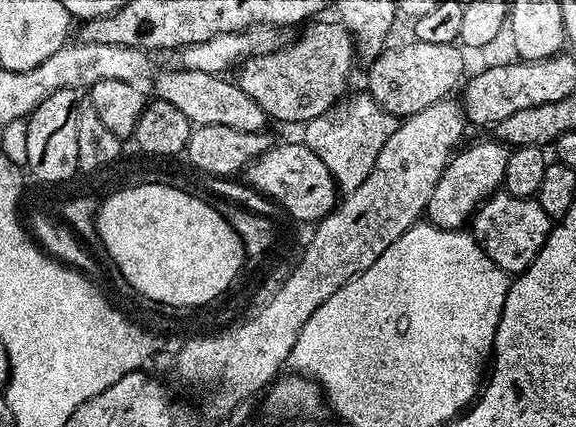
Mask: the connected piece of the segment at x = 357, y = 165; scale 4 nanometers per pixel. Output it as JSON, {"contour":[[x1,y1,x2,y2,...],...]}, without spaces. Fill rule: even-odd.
{"contour":[[360,92,356,98,349,99,341,106,306,123,302,127,301,141,304,146,317,152,321,160,325,160,325,168,329,168,334,176,336,187,340,191,350,192,362,184,365,176,369,176,385,140,393,136,397,119,394,114,381,109,366,92]]}

